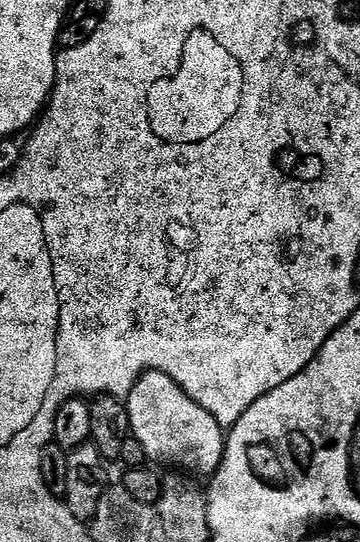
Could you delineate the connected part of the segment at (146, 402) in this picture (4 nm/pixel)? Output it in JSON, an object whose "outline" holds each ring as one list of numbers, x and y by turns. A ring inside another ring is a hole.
{"outline":[[144,372,135,382,125,408,129,412,131,436,138,440,150,461,170,464,170,469,186,473,202,472,205,478,212,477,221,459,225,456,226,433,194,400,167,374]]}

